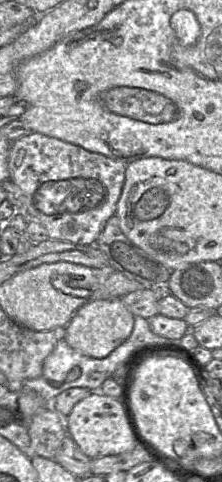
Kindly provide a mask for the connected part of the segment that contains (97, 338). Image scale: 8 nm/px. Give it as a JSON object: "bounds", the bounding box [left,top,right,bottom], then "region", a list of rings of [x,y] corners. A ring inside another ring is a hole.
{"bounds":[64,298,135,358],"region":[[[121,298],[96,300],[80,307],[66,326],[64,340],[74,350],[92,358],[104,358],[131,335],[135,315]]]}

